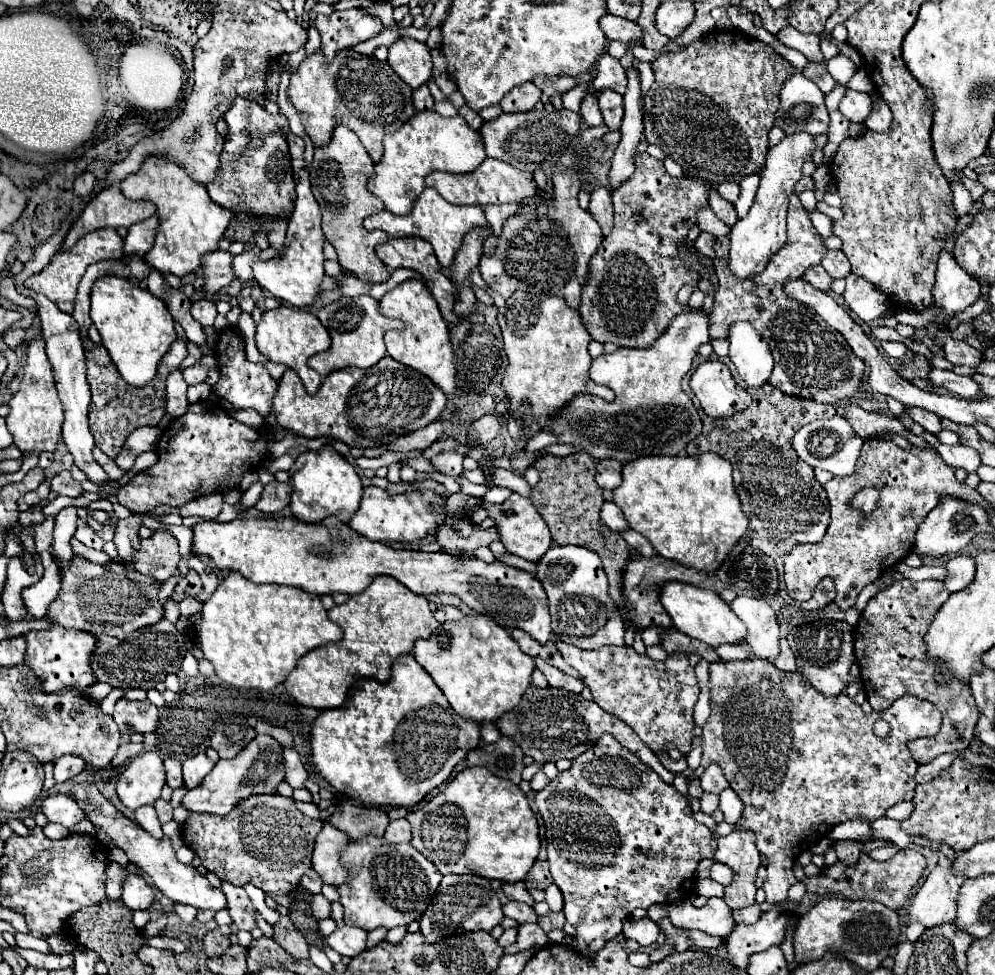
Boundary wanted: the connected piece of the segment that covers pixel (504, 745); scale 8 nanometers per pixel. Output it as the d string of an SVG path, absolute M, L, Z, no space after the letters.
M501 736L497 742L479 746L467 754L467 766L485 766L495 776L507 778L513 784L521 782L523 764L523 750L513 742L509 736Z

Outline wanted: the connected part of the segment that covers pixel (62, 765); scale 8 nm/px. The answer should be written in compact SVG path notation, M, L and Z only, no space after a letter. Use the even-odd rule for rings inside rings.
M63 756L55 762L55 782L65 782L77 776L85 768L83 758L79 756Z

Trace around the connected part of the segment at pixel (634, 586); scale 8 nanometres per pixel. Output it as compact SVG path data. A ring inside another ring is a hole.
M661 556L631 560L623 570L623 596L627 602L627 614L629 614L631 622L641 626L641 628L671 626L669 614L665 612L665 608L659 602L659 588L669 581L680 581L699 586L707 578L709 578L709 574L705 574L701 570L693 570L693 568L681 566L677 562L669 562L667 558L661 558Z

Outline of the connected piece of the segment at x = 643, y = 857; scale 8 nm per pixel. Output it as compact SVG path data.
M601 734L599 742L595 746L591 746L589 750L585 750L585 754L579 754L573 762L571 768L567 772L559 772L557 778L553 778L543 790L537 792L535 796L535 804L539 808L539 814L543 816L545 822L545 838L547 838L547 860L551 864L551 876L553 882L559 886L559 890L563 892L563 900L565 900L565 918L569 924L575 926L575 936L573 942L577 944L577 950L581 954L591 954L591 952L599 952L605 942L613 940L617 934L621 934L621 922L625 918L631 916L631 912L635 908L649 908L653 904L669 904L675 900L685 900L691 896L693 892L693 884L695 884L695 870L699 860L703 858L713 858L713 852L709 848L709 840L713 838L711 830L697 822L693 818L693 810L689 804L689 798L681 792L677 792L675 786L669 786L661 776L655 774L655 770L649 770L649 766L645 766L631 750L625 750L625 746L621 746L611 734Z

